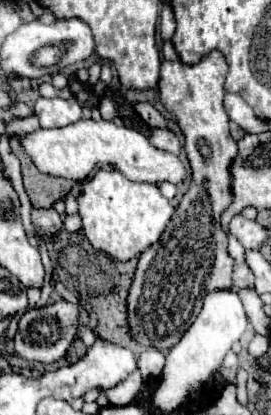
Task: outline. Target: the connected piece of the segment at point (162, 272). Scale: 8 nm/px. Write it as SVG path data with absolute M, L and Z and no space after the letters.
M213 50L205 56L199 64L189 66L183 62L161 62L161 80L159 80L159 96L163 106L169 114L177 116L177 124L185 136L185 152L191 164L191 182L183 200L175 214L171 216L161 240L149 246L137 262L135 278L127 296L127 322L131 328L131 338L139 342L143 348L157 348L169 350L173 348L187 328L195 322L201 306L203 296L215 290L231 290L233 288L233 266L235 260L227 252L227 234L221 226L221 214L233 202L233 178L231 178L231 164L237 156L237 142L229 134L229 116L223 110L223 82L227 74L227 62L219 50Z

